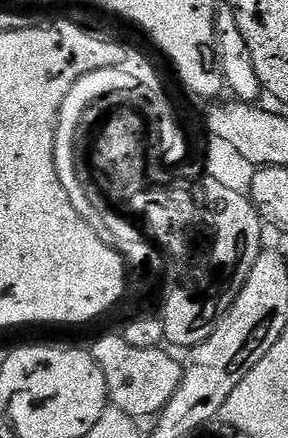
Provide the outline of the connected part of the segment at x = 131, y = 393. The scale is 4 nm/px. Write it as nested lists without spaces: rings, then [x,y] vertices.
[[[120,333],[104,335],[90,347],[98,369],[102,369],[102,377],[106,377],[108,402],[115,410],[126,413],[137,421],[159,416],[174,397],[184,372],[181,360],[166,352],[167,350],[158,347],[134,349],[134,345],[127,343]]]

